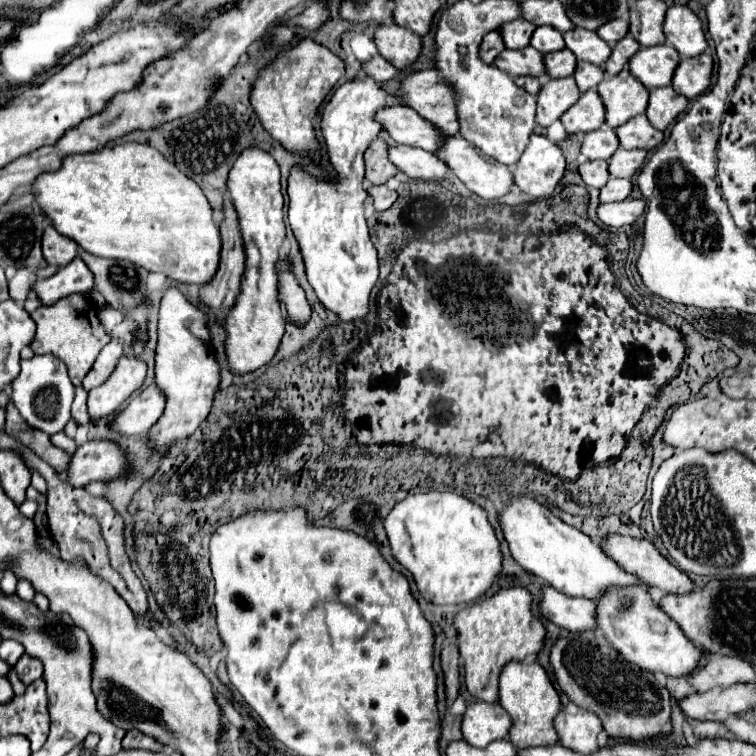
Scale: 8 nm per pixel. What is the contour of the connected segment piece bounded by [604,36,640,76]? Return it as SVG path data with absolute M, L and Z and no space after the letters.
M632 36L622 38L622 40L614 46L612 56L610 56L610 58L606 60L606 64L604 64L606 74L608 74L608 76L616 76L616 74L628 64L628 60L630 60L638 50L640 50L640 44L636 44L636 40L632 40Z

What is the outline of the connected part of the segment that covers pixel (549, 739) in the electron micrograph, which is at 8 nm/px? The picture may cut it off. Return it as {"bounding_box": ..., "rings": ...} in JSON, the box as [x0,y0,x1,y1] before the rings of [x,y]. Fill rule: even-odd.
{"bounding_box":[500,662,560,748],"rings":[[[508,662],[500,674],[500,706],[512,718],[512,730],[508,740],[516,748],[528,746],[554,746],[558,742],[556,728],[552,728],[552,720],[556,712],[560,712],[560,694],[554,688],[548,672],[538,662]]]}

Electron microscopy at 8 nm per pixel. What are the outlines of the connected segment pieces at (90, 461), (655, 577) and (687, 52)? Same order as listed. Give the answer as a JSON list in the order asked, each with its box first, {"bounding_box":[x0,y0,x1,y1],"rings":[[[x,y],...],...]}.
[{"bounding_box":[64,440,126,486],"rings":[[[108,440],[86,442],[76,448],[72,454],[72,464],[68,464],[68,472],[64,478],[72,486],[86,486],[92,480],[110,480],[124,472],[126,458],[124,452]]]},{"bounding_box":[602,536,694,603],"rings":[[[608,536],[608,540],[602,544],[604,552],[614,558],[620,568],[624,568],[626,572],[636,574],[644,585],[648,588],[651,598],[658,603],[661,598],[667,594],[688,594],[694,590],[694,582],[688,578],[688,574],[684,574],[680,568],[676,568],[674,564],[670,564],[650,540],[640,540],[640,538],[632,538],[632,536]]]},{"bounding_box":[664,6,708,56],"rings":[[[670,6],[664,20],[664,34],[680,56],[698,56],[708,50],[708,40],[700,18],[688,6]]]}]

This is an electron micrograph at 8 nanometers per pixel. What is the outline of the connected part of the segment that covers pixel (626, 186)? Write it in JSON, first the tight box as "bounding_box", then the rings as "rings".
{"bounding_box":[600,178,632,202],"rings":[[[610,178],[608,184],[600,190],[600,202],[622,202],[630,198],[632,182],[622,178]]]}

